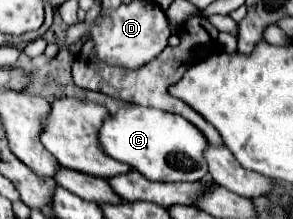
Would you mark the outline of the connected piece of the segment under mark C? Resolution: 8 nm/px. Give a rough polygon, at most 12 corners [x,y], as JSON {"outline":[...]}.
{"outline":[[128,104],[100,150],[148,180],[198,182],[206,138],[178,114]]}

